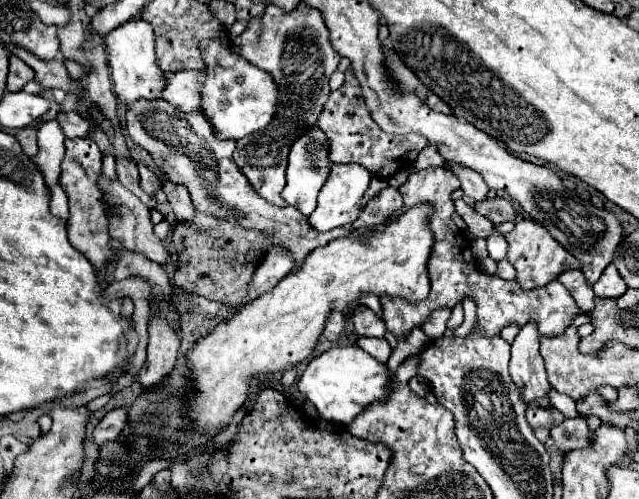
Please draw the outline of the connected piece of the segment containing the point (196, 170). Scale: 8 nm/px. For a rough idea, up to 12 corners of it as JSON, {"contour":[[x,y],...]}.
{"contour":[[161,99],[127,107],[127,135],[195,209],[271,233],[303,263],[321,233],[261,199],[235,141]]}

